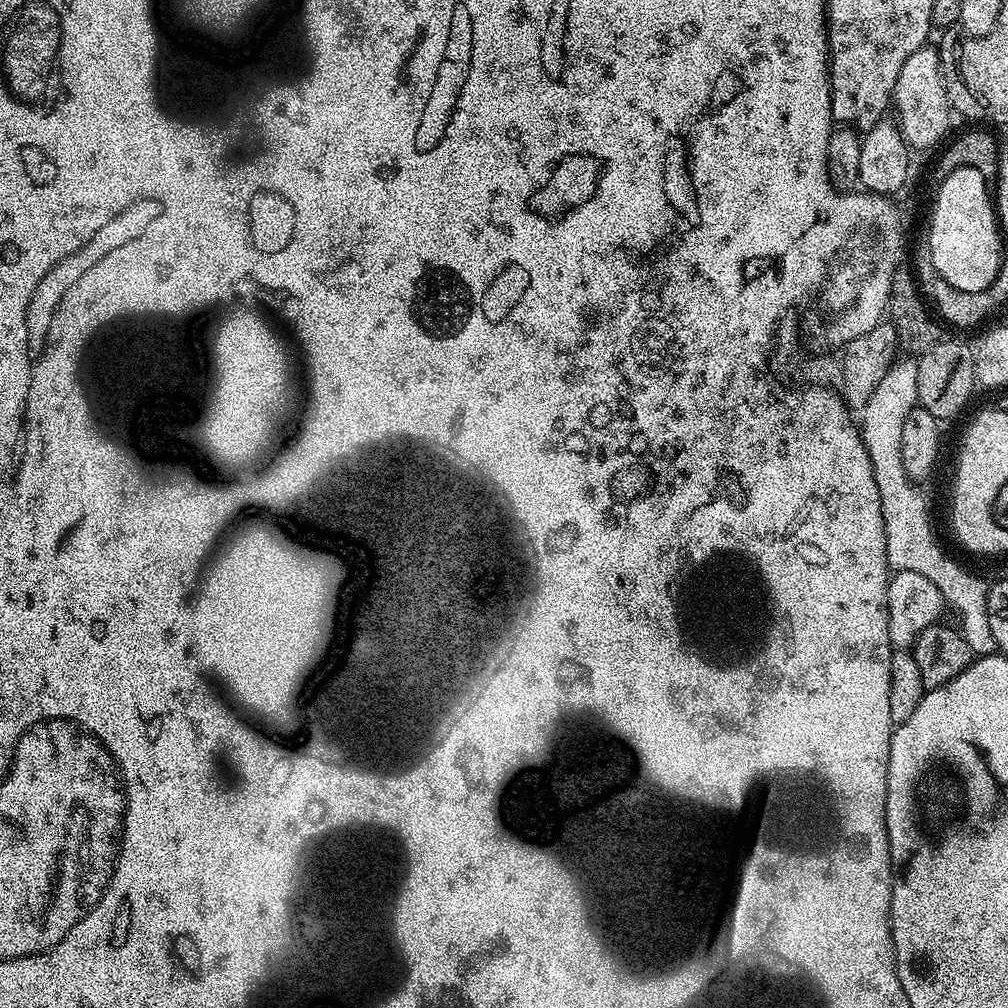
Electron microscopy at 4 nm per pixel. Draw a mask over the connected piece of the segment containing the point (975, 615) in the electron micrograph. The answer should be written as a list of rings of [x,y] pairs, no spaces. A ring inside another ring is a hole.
[[[897,359],[886,370],[882,382],[874,389],[870,402],[862,409],[858,427],[864,445],[870,454],[874,482],[878,482],[878,498],[882,498],[882,518],[886,526],[886,558],[892,572],[914,570],[922,578],[930,578],[942,594],[945,605],[960,615],[958,627],[970,646],[973,657],[991,656],[997,651],[994,633],[990,630],[988,613],[989,581],[967,572],[952,556],[944,553],[932,516],[928,513],[928,500],[919,492],[917,481],[909,477],[902,460],[902,426],[910,410],[918,407],[918,366],[916,360]]]

